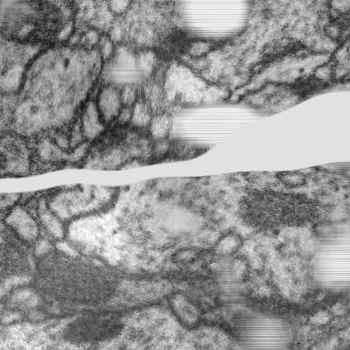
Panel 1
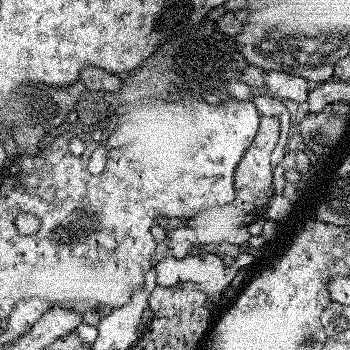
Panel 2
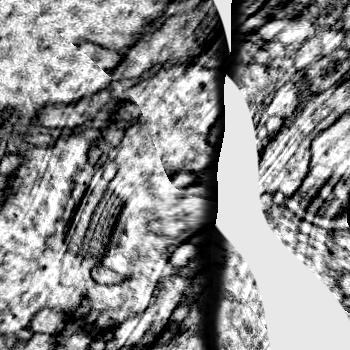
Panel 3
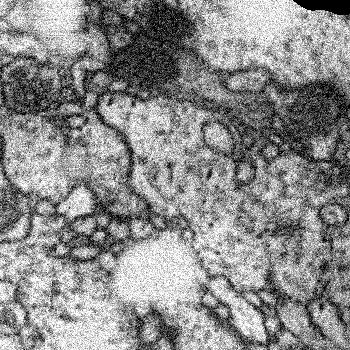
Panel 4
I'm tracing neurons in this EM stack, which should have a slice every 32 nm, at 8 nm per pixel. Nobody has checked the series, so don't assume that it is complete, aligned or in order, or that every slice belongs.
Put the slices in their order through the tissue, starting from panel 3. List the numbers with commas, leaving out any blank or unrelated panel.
3, 1, 2, 4

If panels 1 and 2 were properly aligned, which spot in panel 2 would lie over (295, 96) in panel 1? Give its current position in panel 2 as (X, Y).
(98, 302)

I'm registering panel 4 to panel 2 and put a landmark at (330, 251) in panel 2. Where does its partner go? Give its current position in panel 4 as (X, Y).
(7, 261)

